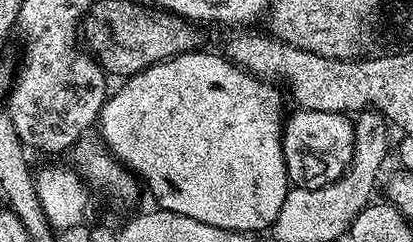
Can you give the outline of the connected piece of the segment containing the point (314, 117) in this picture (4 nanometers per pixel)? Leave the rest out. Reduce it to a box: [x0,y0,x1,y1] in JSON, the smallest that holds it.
[283,111,355,188]

